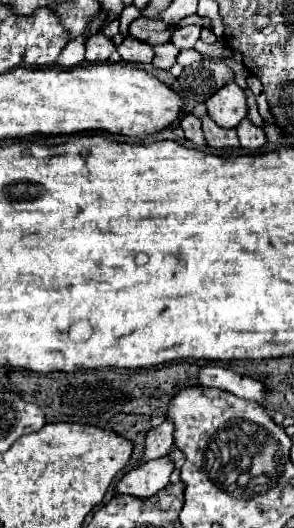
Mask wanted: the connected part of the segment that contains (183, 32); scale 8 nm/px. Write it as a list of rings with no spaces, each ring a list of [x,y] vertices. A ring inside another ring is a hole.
[[[195,25],[177,27],[173,31],[171,41],[179,49],[193,48],[200,38],[201,28]]]

